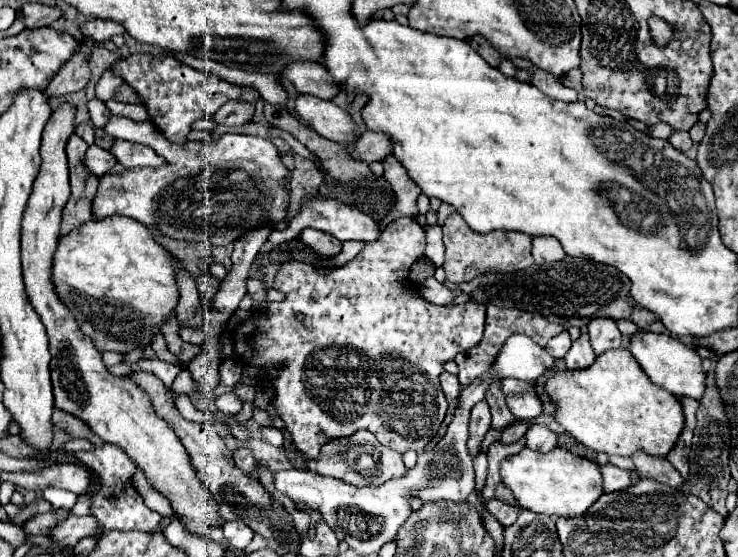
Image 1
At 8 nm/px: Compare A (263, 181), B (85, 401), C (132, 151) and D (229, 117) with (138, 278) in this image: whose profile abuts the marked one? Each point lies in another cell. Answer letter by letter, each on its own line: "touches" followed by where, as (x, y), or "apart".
A: touches (123, 215)
B: touches (66, 305)
C: apart
D: apart

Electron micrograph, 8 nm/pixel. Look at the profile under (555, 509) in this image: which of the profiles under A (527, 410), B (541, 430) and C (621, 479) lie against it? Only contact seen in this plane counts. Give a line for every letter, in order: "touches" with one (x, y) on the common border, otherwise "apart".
A: apart
B: touches (540, 451)
C: touches (601, 479)

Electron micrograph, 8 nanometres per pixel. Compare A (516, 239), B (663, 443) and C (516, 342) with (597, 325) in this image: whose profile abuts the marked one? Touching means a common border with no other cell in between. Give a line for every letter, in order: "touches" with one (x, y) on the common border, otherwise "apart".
A: apart
B: touches (608, 349)
C: apart

